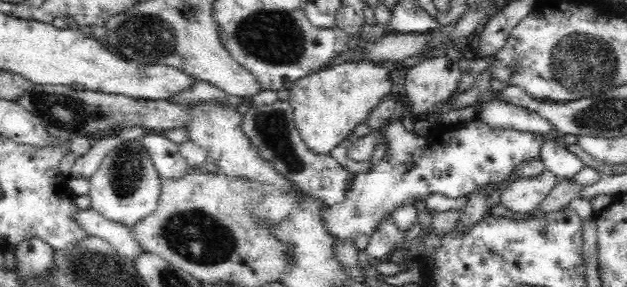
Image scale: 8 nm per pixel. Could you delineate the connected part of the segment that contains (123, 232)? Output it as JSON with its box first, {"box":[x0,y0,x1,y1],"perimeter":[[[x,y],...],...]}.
{"box":[74,209,143,260],"perimeter":[[[94,209],[81,210],[74,216],[91,237],[106,240],[118,255],[135,260],[143,252],[132,228],[122,223],[111,222]]]}

